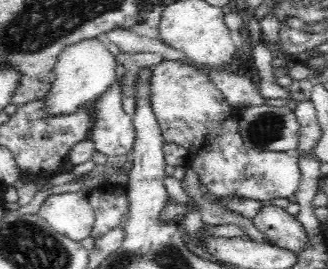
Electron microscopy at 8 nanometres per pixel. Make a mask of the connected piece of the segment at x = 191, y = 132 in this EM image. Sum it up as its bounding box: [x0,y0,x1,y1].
[146,61,302,202]

